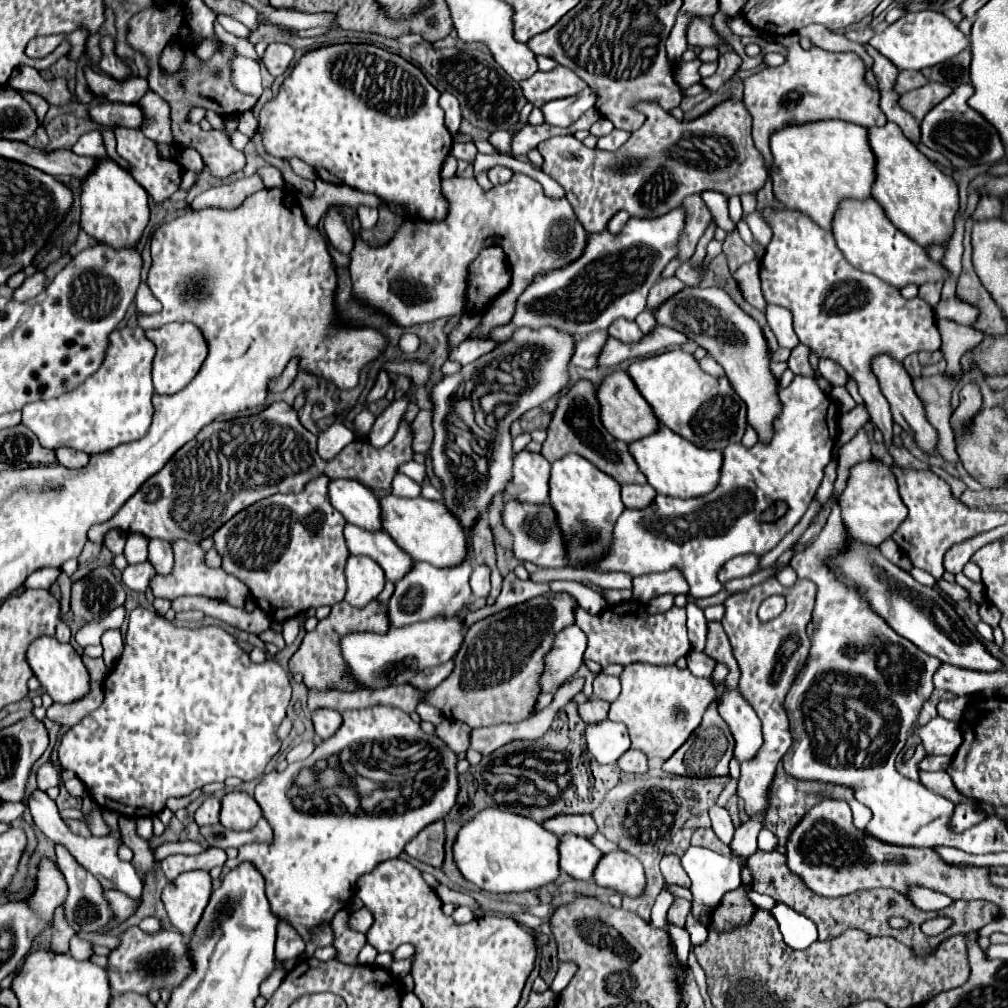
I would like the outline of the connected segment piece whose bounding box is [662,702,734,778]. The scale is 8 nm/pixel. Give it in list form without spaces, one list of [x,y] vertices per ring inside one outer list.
[[[712,702],[712,708],[708,708],[708,712],[704,714],[700,728],[696,728],[696,732],[690,736],[688,744],[682,744],[680,750],[676,750],[674,756],[664,762],[662,770],[668,774],[678,774],[678,776],[690,774],[690,776],[698,776],[698,778],[726,776],[728,774],[728,762],[732,758],[732,750],[734,750],[734,740],[726,728],[724,720],[716,712],[716,702]]]

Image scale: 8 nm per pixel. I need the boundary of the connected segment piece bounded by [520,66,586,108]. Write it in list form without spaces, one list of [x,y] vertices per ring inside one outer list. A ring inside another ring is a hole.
[[[556,66],[550,72],[536,72],[528,80],[522,80],[520,86],[528,102],[532,102],[538,108],[548,100],[574,96],[586,88],[584,80],[580,80],[572,70],[564,66]]]

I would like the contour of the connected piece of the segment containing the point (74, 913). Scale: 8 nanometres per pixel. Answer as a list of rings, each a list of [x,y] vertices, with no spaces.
[[[56,844],[56,858],[68,882],[68,898],[64,902],[68,922],[74,930],[96,932],[110,920],[110,910],[102,898],[100,882],[76,862],[64,844]]]

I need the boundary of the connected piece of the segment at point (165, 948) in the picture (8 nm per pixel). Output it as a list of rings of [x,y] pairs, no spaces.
[[[130,926],[120,932],[120,944],[108,954],[108,968],[112,970],[112,992],[136,992],[148,996],[150,990],[174,990],[188,978],[194,970],[194,962],[188,946],[184,944],[184,936],[180,932],[160,930],[156,934],[148,934],[138,926]]]

